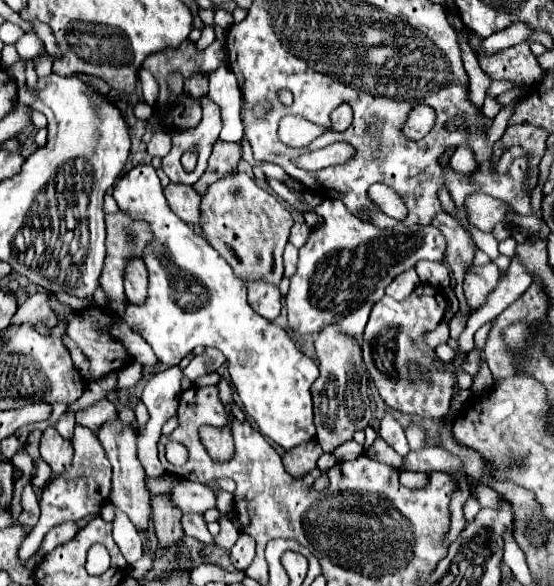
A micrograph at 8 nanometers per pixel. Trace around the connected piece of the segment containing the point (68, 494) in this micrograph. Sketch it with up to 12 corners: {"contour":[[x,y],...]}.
{"contour":[[75,426],[71,468],[41,496],[41,518],[19,546],[37,552],[55,524],[109,504],[111,464],[99,438]]}

